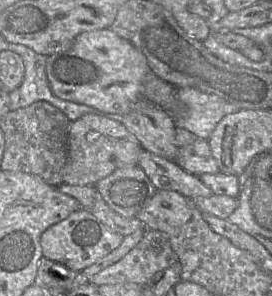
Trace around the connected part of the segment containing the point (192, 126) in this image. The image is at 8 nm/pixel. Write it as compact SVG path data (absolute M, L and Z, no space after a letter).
M193 87L177 88L177 97L183 110L174 117L175 127L184 128L204 140L208 140L224 116L239 110L218 96Z

